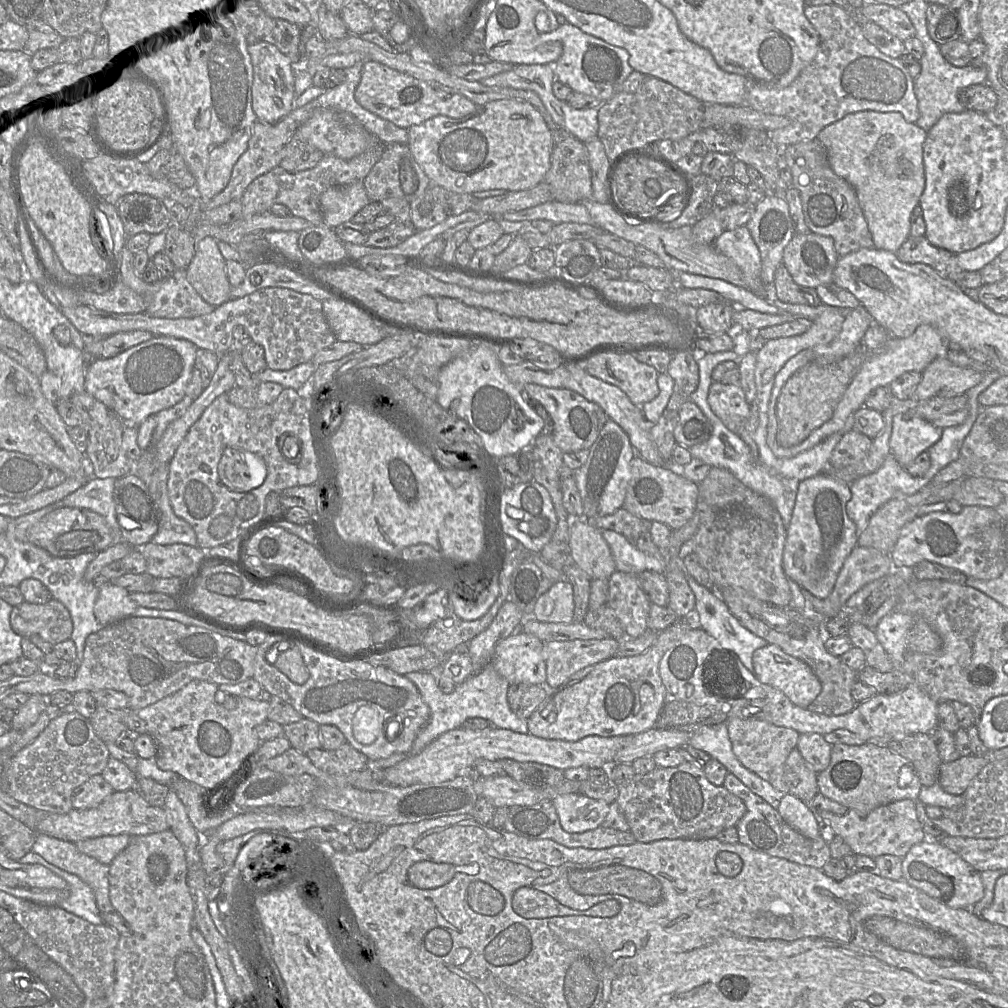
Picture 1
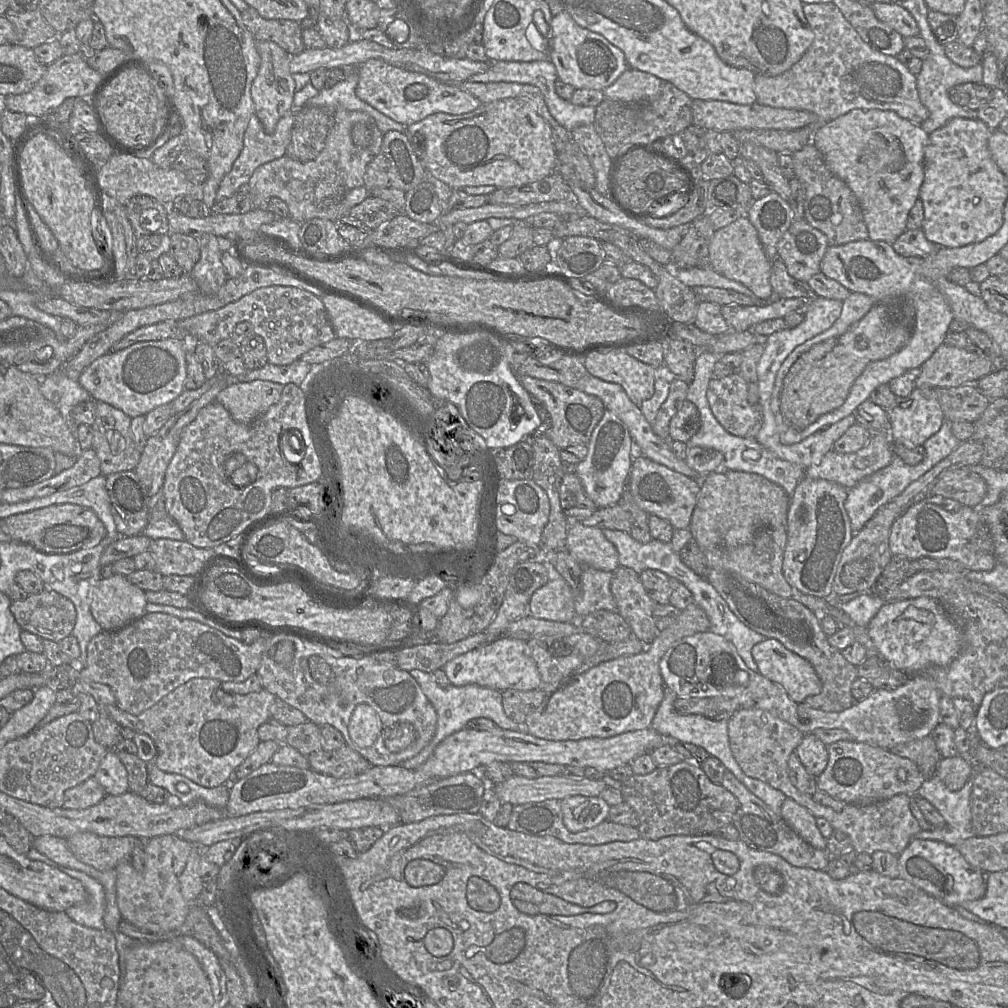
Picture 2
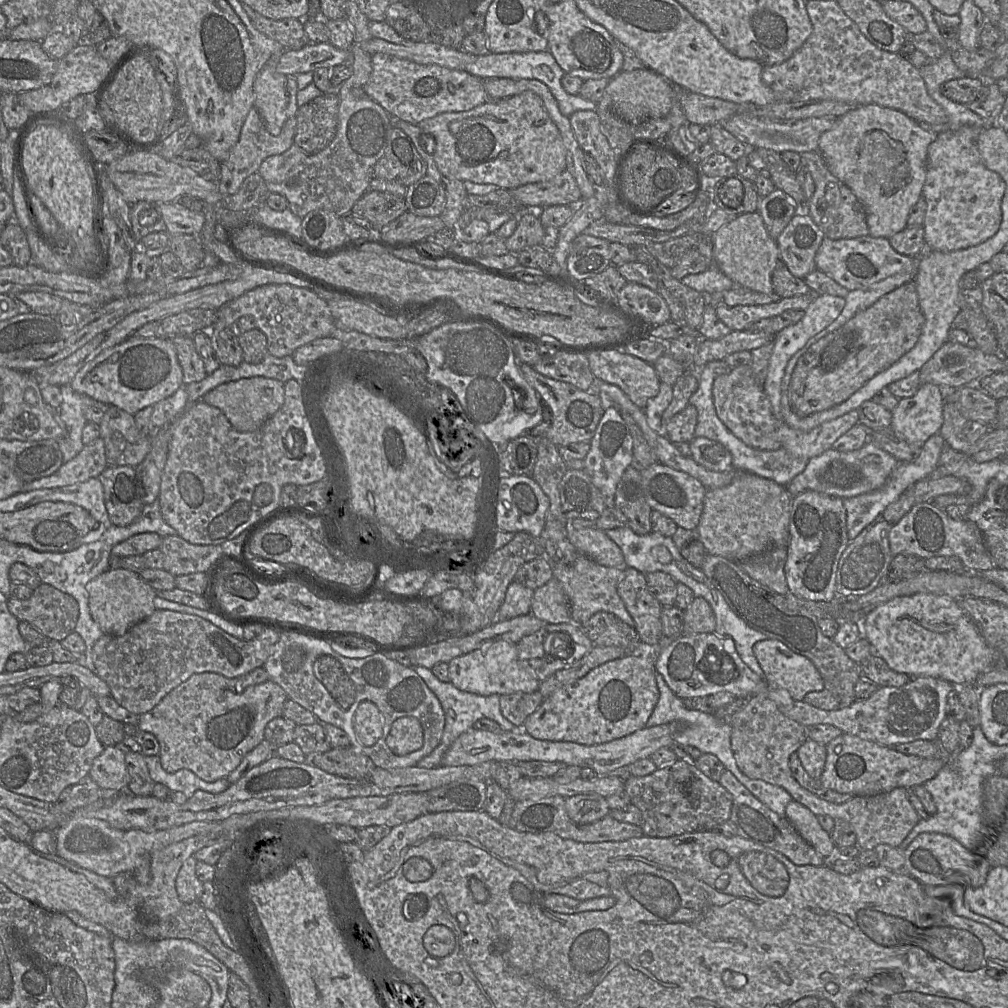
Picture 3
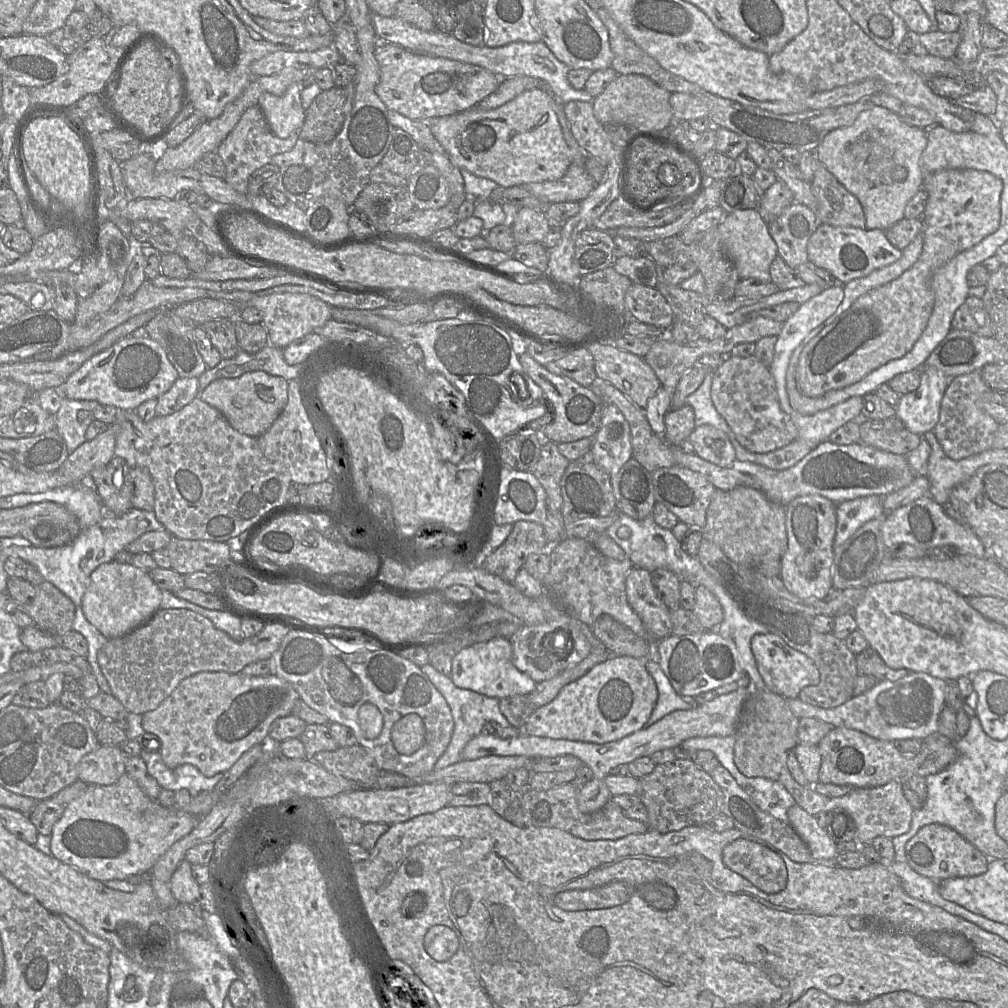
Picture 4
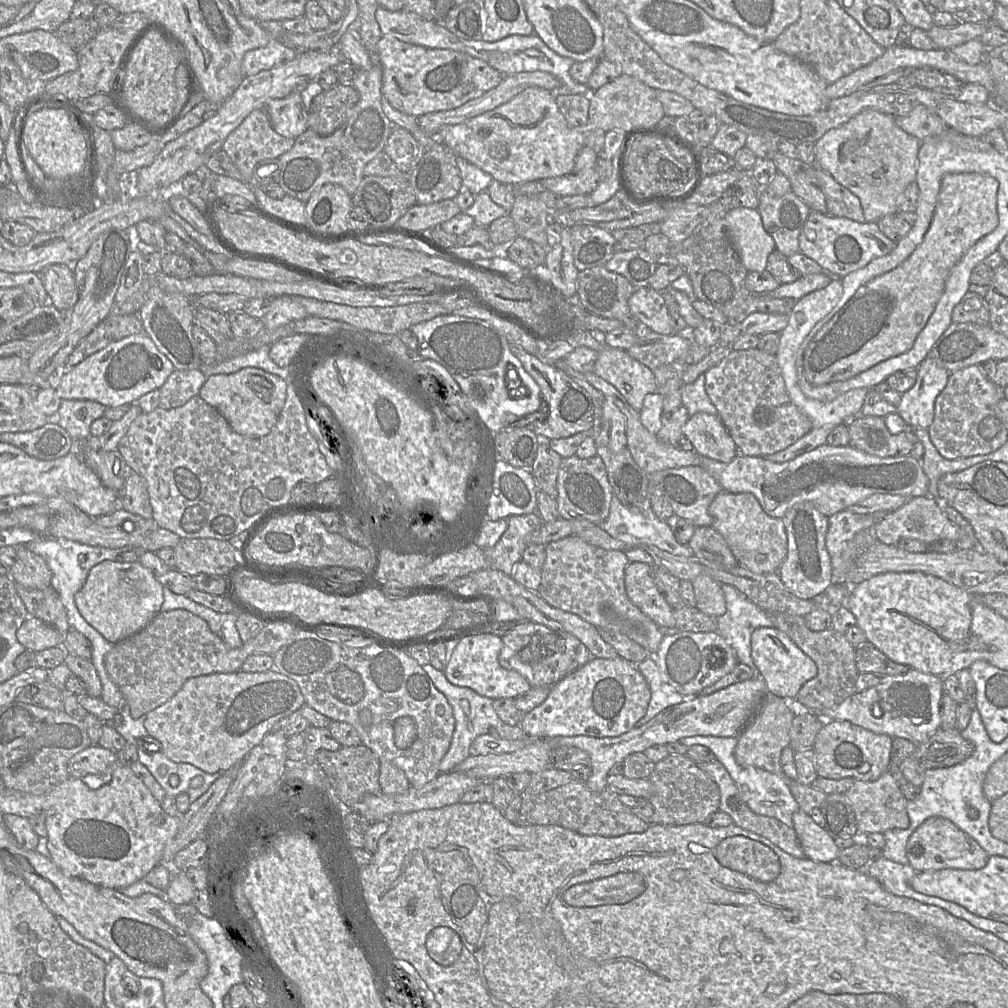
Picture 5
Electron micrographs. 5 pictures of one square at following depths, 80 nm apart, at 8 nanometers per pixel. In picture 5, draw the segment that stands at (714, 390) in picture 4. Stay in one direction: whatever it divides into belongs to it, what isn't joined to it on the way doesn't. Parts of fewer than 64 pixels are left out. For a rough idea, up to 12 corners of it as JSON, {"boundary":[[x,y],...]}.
{"boundary":[[731,349],[705,391],[739,455],[812,429],[775,355]]}

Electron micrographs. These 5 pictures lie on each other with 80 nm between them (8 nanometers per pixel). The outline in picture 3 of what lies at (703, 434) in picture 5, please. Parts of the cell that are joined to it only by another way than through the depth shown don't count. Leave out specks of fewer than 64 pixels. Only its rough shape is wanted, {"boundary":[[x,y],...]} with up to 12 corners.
{"boundary":[[694,437],[690,457],[712,471],[732,468],[732,455],[720,442]]}

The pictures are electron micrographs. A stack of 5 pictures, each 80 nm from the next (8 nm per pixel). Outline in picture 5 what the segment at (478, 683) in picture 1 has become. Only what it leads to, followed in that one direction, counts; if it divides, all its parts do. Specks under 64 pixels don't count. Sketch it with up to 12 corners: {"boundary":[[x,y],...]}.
{"boundary":[[422,666],[453,709],[455,729],[439,764],[449,773],[472,742],[505,724],[493,699],[453,685],[444,671]]}

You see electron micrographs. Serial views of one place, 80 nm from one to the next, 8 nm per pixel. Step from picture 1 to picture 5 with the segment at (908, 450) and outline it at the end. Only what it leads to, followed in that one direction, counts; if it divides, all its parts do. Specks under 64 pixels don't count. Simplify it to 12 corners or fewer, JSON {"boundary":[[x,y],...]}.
{"boundary":[[926,357],[897,414],[912,429],[927,429],[950,373]]}

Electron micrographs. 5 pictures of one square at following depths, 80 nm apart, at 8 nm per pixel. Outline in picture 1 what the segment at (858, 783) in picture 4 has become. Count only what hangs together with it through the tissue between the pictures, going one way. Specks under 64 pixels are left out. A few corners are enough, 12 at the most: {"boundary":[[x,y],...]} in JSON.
{"boundary":[[832,745],[819,793],[861,817],[922,787],[886,745]]}

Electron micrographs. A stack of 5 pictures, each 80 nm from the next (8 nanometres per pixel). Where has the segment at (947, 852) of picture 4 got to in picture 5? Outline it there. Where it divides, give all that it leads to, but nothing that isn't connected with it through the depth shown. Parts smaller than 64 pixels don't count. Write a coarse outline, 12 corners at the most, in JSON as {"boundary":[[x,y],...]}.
{"boundary":[[928,818],[906,856],[916,872],[978,870],[989,857],[950,820]]}

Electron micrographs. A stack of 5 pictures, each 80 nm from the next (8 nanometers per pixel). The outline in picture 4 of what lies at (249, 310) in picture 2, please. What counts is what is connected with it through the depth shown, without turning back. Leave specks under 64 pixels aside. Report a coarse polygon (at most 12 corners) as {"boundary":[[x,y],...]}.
{"boundary":[[302,293],[246,304],[262,313],[268,343],[284,348],[323,326],[331,306]]}

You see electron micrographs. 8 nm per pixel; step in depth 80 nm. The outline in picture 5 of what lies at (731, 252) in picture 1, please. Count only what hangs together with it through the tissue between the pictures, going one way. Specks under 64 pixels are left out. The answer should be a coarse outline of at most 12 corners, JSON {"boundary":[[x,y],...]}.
{"boundary":[[757,209],[725,216],[748,272],[766,270],[776,249]]}

